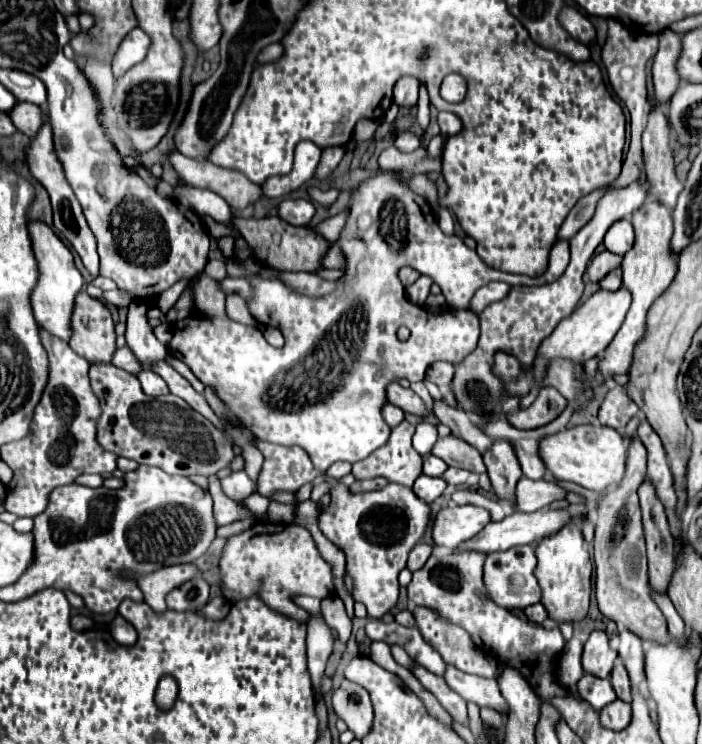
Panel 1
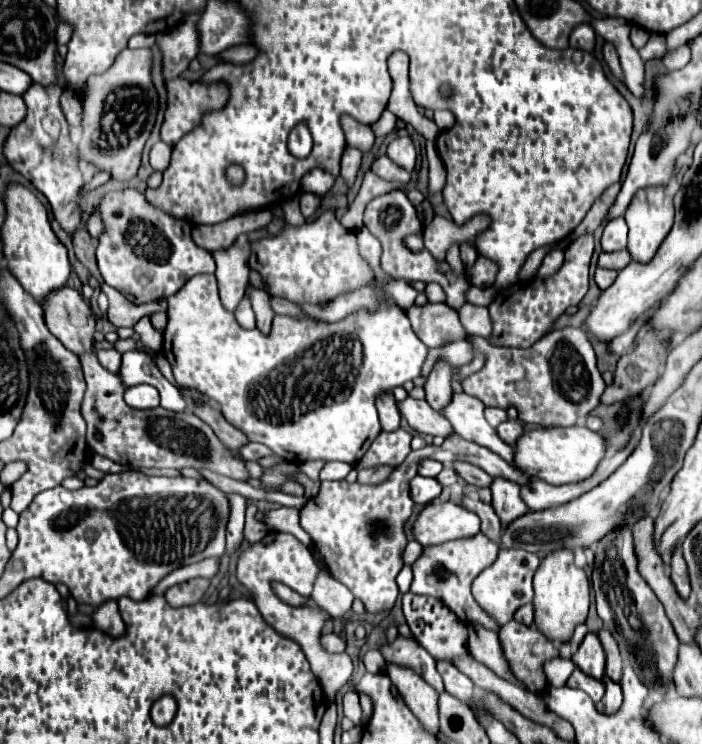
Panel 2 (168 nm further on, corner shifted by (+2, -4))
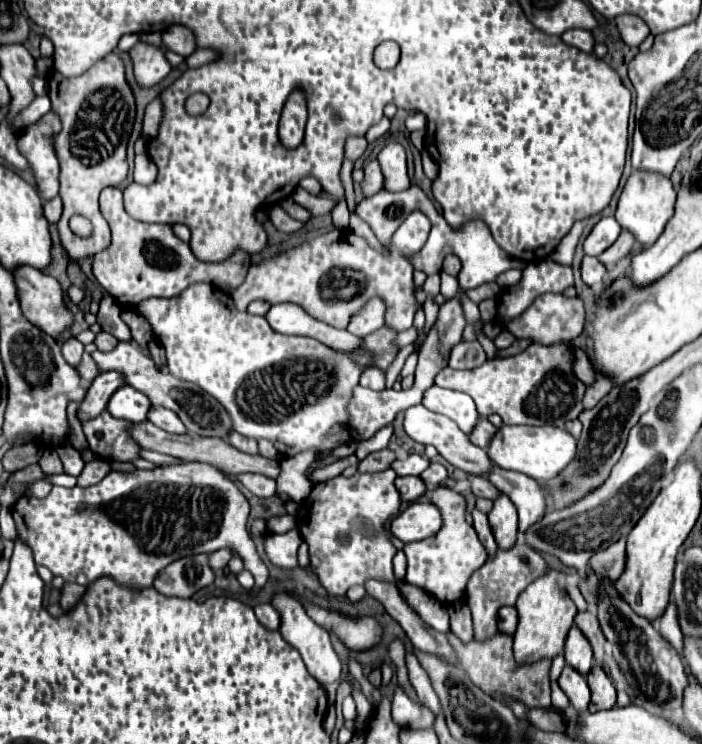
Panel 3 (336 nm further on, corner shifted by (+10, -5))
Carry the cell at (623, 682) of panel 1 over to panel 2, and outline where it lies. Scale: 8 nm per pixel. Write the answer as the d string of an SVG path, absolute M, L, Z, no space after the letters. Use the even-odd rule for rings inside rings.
M602 628L598 632L598 638L604 646L604 652L606 652L606 676L610 676L614 682L620 682L620 672L622 672L622 658L620 658L620 650L618 650L618 644L616 640L612 638L612 634Z

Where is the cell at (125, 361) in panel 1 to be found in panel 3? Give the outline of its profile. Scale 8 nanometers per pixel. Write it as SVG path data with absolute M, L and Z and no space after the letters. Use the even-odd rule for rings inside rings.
M84 353L84 357L82 357L82 369L78 369L78 373L80 373L80 377L82 377L84 381L92 383L92 381L96 379L96 375L100 373L100 369L98 369L96 361L94 361L88 353Z

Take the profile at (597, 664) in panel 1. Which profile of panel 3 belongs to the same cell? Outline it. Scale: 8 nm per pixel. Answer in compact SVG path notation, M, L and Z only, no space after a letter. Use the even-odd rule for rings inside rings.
M574 625L566 637L566 647L564 647L564 657L566 663L574 669L578 669L578 673L588 675L592 669L592 647L588 643L588 639L582 635L582 631Z

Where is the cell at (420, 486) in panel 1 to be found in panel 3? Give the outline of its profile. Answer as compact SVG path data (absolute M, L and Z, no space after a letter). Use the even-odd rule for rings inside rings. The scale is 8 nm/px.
M398 477L396 479L396 489L402 495L402 501L418 501L426 493L426 485L420 477Z

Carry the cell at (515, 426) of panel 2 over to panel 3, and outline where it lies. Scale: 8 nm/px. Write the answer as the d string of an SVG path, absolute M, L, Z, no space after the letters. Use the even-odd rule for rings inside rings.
M480 419L478 421L478 429L474 429L474 435L470 435L470 441L474 441L474 445L486 449L492 441L492 437L496 435L496 427L488 421L488 419Z

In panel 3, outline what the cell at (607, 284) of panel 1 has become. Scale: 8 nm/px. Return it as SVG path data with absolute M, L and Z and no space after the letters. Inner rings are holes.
M584 257L582 261L582 281L592 289L598 289L602 277L606 275L606 267L596 257Z

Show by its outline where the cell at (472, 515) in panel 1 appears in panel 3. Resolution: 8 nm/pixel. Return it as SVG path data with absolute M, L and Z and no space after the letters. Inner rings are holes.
M412 503L392 521L392 533L404 543L422 541L442 529L442 513L432 503Z

